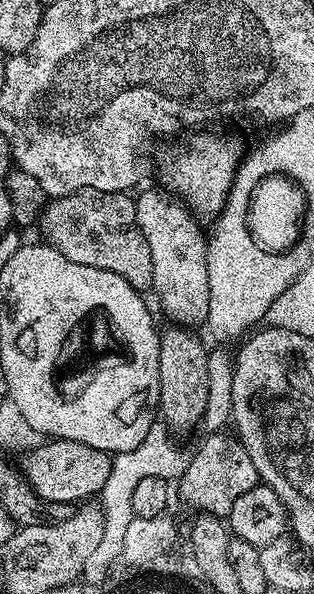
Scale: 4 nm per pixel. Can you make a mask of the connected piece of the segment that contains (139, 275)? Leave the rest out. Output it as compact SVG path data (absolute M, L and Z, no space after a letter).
M81 189L69 195L53 198L44 208L38 220L38 228L43 242L49 247L56 247L62 257L70 257L70 261L78 261L78 265L94 265L96 269L106 269L110 273L118 273L134 285L134 289L143 292L151 288L154 277L154 264L150 261L150 245L146 245L146 237L142 229L138 229L136 220L136 201L131 194L122 191L99 191L98 189Z

